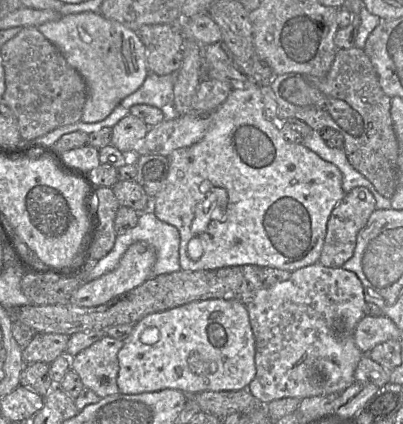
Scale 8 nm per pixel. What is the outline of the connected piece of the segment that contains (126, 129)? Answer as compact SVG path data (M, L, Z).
M127 115L111 128L110 145L126 155L135 155L135 149L145 138L149 128L139 118Z

